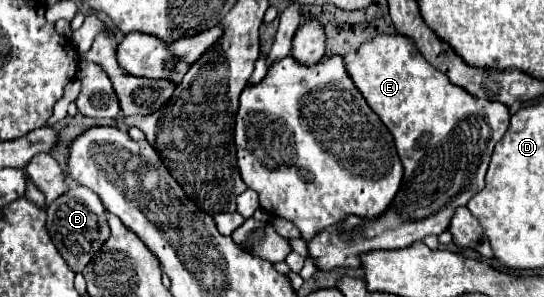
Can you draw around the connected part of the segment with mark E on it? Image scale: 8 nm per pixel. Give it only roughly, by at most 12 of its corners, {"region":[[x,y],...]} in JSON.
{"region":[[403,35],[347,73],[405,175],[385,217],[307,245],[321,271],[447,231],[509,127]]}

